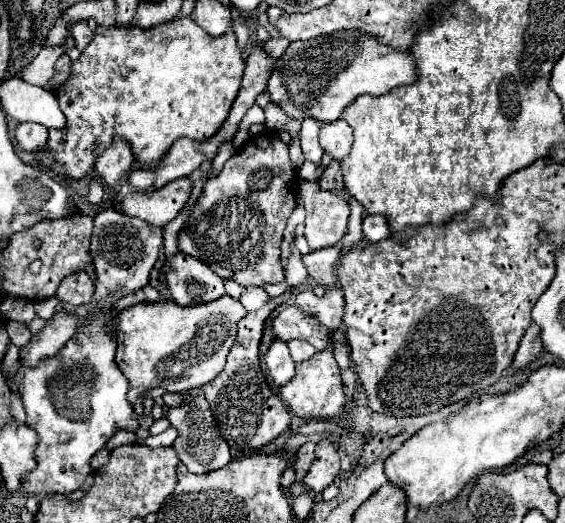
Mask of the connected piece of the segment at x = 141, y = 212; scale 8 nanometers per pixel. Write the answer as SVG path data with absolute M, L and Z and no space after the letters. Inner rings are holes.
M182 177L152 193L134 193L122 201L122 213L134 215L154 227L168 225L192 195L194 181Z

